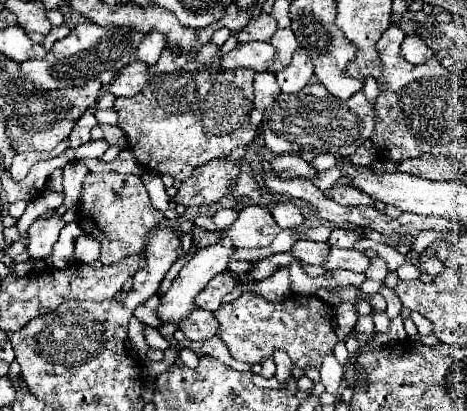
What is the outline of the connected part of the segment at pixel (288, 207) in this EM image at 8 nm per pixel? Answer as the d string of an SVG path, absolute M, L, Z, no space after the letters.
M276 198L276 202L270 204L270 212L280 228L298 228L304 220L300 208L292 202L284 202L286 198Z

